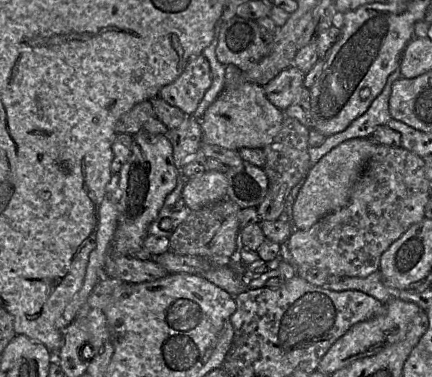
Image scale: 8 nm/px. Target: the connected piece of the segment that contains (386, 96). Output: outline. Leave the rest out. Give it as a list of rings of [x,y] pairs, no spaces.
[[[396,68],[388,76],[383,90],[364,114],[355,119],[345,130],[327,136],[321,146],[309,147],[310,166],[314,166],[323,156],[344,141],[354,138],[371,138],[379,126],[386,125],[392,118],[389,112],[392,84],[399,78],[401,78],[401,73],[399,68]]]

